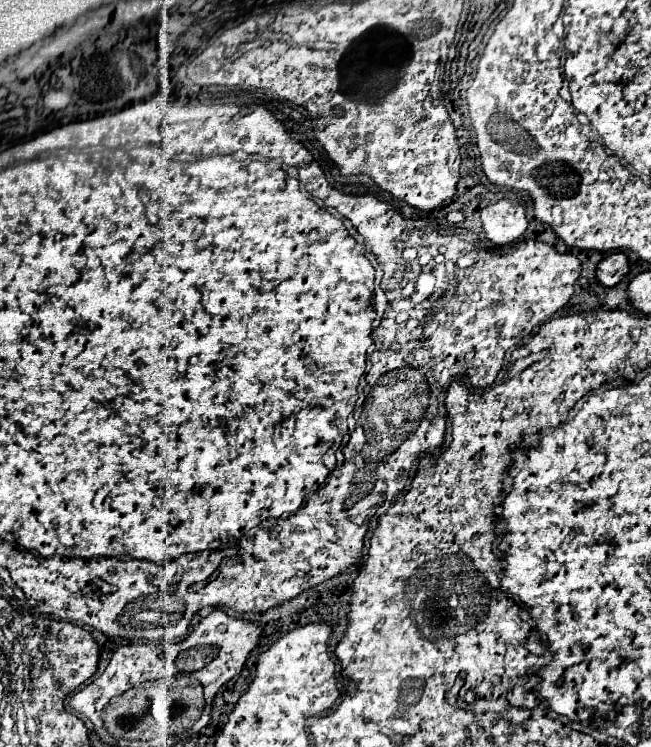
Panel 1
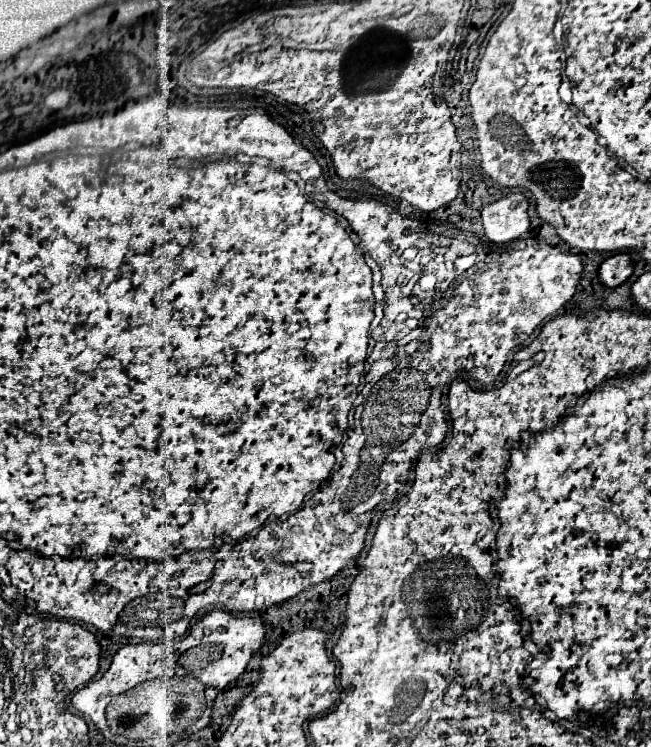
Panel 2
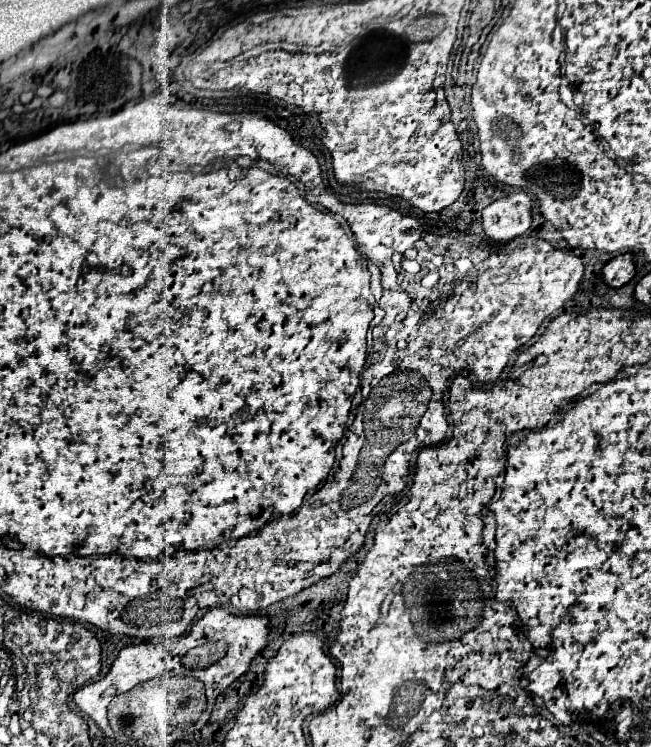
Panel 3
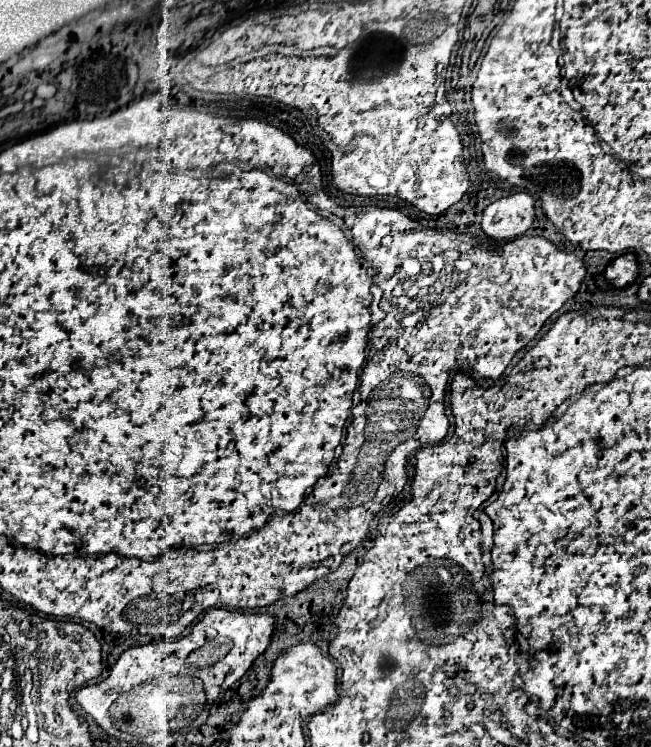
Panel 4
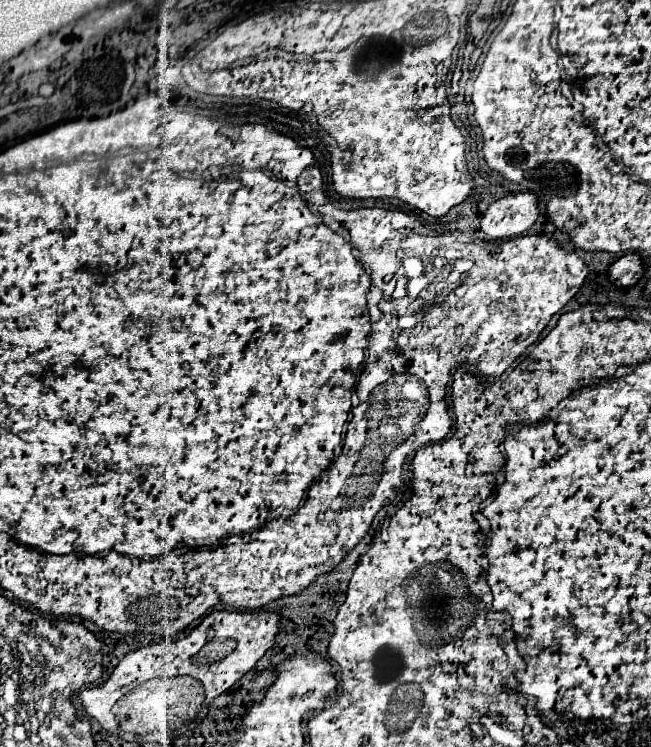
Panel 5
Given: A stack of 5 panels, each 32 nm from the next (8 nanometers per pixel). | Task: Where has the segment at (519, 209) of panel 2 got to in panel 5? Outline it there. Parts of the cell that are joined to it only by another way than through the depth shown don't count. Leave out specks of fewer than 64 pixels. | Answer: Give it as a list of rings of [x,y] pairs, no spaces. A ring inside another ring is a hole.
[[[520,192],[490,204],[482,218],[482,230],[494,238],[516,238],[538,220],[538,198],[532,192]]]

